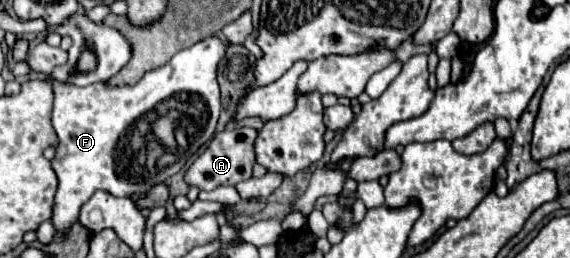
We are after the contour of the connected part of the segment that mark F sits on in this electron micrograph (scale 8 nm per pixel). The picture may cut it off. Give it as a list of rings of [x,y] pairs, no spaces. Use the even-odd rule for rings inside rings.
[[[218,36],[206,38],[192,48],[180,50],[168,64],[146,72],[134,86],[106,86],[106,82],[76,86],[72,82],[60,82],[46,78],[54,90],[54,112],[52,126],[58,134],[58,148],[52,160],[52,168],[58,176],[58,192],[52,206],[52,226],[58,234],[68,234],[74,226],[82,204],[96,192],[106,190],[114,196],[130,196],[134,192],[146,192],[156,184],[166,182],[174,176],[186,160],[206,144],[220,116],[220,90],[216,82],[216,66],[224,56],[226,42]],[[160,102],[172,102],[172,110],[180,112],[182,134],[186,136],[184,148],[164,150],[156,160],[152,182],[146,166],[146,152],[136,152],[132,146],[132,128]]]

